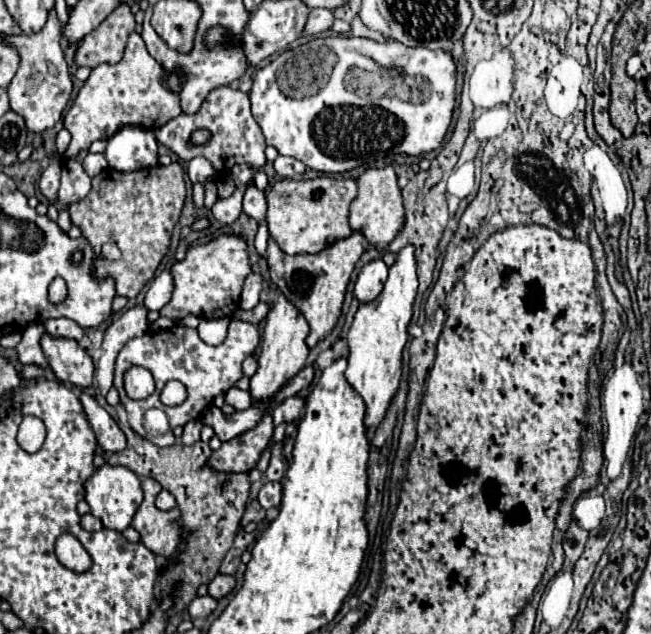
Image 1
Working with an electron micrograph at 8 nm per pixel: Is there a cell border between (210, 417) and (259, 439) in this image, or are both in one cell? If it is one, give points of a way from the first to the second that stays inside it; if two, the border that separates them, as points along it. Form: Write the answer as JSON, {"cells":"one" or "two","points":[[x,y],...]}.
{"cells":"two","points":[[222,442],[230,441],[255,427],[261,420],[263,413],[271,409]]}

